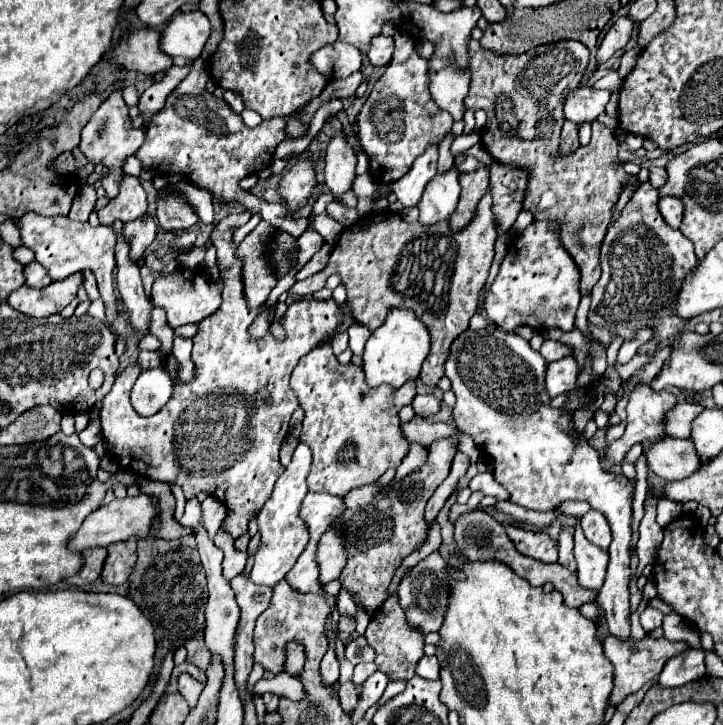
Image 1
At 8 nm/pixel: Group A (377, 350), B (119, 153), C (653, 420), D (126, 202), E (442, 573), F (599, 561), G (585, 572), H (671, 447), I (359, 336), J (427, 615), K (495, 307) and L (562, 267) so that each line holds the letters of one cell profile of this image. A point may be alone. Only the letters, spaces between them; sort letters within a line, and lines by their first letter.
A
B
C
D
E J
F G
H
I
K L

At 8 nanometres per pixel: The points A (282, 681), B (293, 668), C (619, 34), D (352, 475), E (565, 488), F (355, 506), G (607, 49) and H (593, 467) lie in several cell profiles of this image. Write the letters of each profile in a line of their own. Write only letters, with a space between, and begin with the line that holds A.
A
B
C G
D
E H
F

